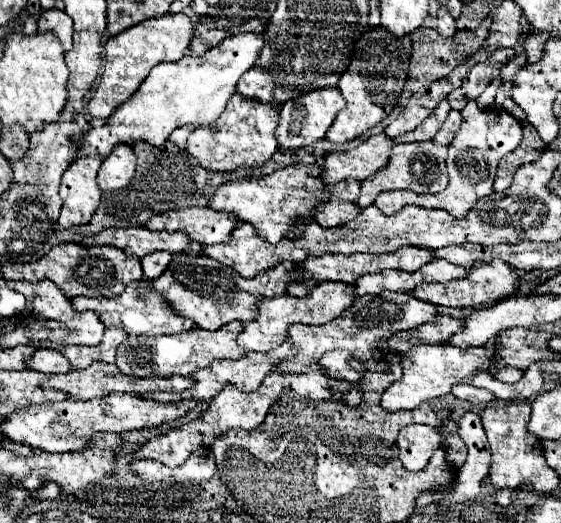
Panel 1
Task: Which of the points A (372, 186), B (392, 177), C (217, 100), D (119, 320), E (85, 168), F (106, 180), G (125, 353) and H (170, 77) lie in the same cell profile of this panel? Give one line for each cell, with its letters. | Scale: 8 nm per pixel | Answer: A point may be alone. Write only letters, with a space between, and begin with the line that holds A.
A B
C H
D
E
F
G

